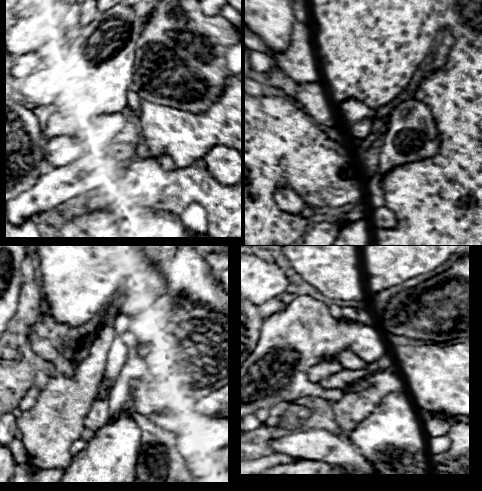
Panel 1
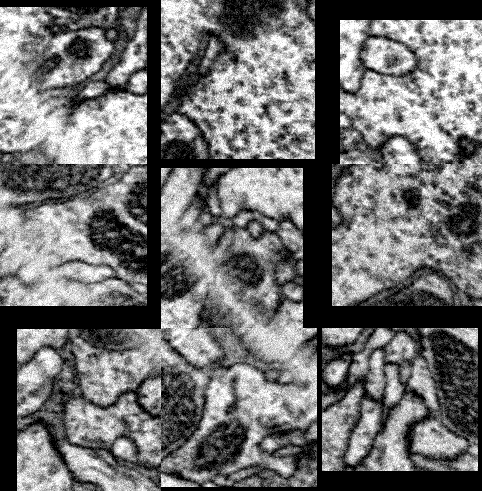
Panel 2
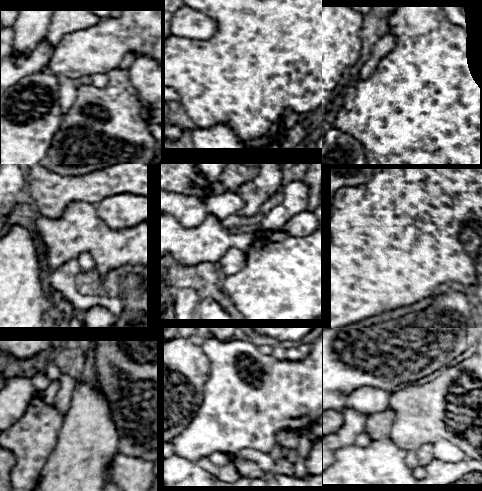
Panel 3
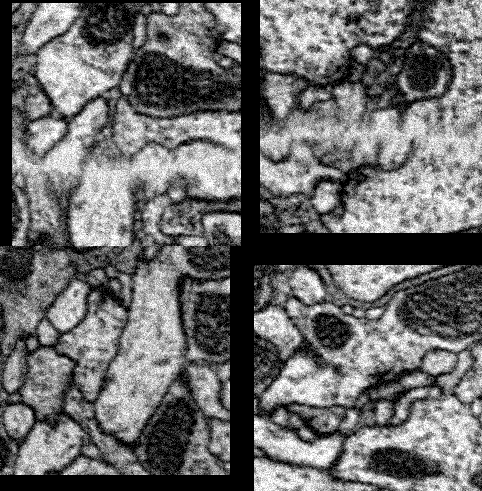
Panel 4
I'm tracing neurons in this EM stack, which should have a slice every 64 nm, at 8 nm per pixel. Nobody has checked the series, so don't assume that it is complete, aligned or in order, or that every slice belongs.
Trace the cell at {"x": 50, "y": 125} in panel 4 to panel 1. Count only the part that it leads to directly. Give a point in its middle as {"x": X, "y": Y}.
{"x": 60, "y": 151}

